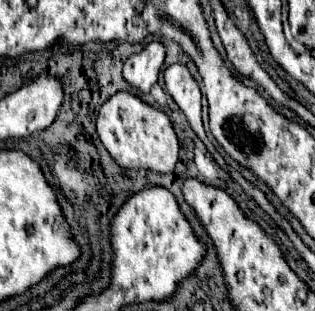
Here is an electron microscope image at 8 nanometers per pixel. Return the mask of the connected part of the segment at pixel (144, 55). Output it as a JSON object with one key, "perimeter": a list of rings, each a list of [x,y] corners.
{"perimeter":[[[149,42],[141,52],[133,54],[123,66],[123,78],[141,92],[151,92],[157,84],[159,68],[165,58],[165,48],[159,42]]]}

